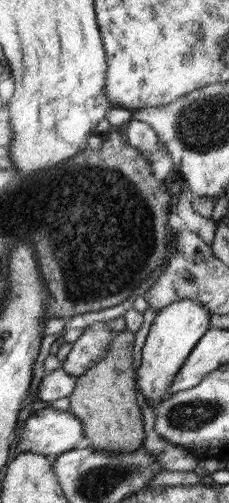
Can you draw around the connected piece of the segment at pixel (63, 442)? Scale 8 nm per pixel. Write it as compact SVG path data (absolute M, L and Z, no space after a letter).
M47 406L32 413L18 433L17 449L22 453L40 453L57 457L79 447L84 437L82 421L68 410Z

